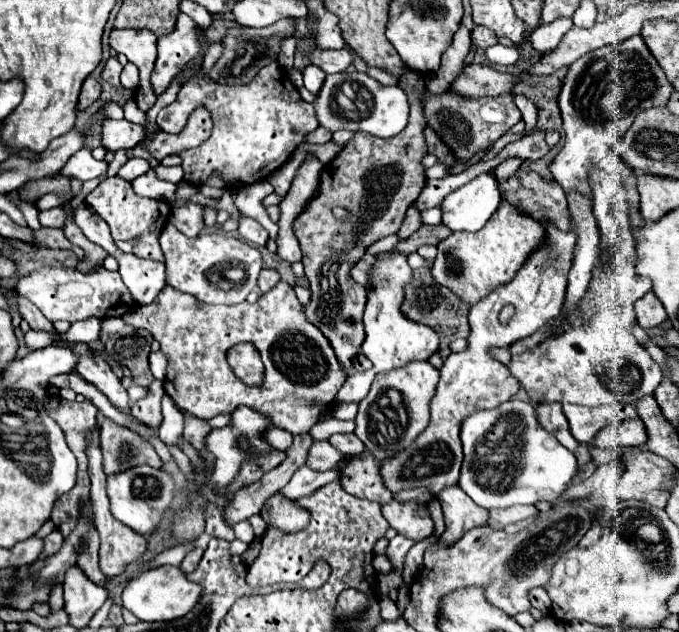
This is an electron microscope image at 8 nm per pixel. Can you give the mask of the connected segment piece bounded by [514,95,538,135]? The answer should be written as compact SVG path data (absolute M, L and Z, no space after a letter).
M514 95L514 101L516 101L516 107L522 111L522 117L524 117L524 123L526 123L526 129L524 133L532 133L534 127L536 127L536 121L538 121L538 113L536 113L536 107L530 99L526 99L524 95Z

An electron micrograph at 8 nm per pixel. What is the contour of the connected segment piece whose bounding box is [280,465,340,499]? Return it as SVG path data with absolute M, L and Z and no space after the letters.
M304 465L302 469L298 469L298 473L294 473L294 477L290 479L290 483L280 489L280 495L286 495L288 499L306 497L306 495L310 495L312 491L320 489L322 485L332 483L332 481L338 481L338 479L340 479L338 467L332 469L332 471L318 473L318 471L312 471L312 469L308 469L308 467Z

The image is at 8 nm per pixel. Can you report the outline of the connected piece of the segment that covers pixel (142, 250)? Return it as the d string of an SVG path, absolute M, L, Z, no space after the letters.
M116 175L112 179L102 181L92 193L88 193L86 205L90 205L94 209L94 213L98 213L108 223L114 241L138 239L138 243L134 245L134 251L132 251L134 255L162 261L162 249L160 249L158 237L162 233L162 227L168 223L168 215L170 215L170 205L166 201L136 195L132 191L132 185Z

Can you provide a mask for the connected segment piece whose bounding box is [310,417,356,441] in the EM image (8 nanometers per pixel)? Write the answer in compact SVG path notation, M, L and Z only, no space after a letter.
M326 419L326 421L318 421L312 429L310 429L310 435L316 439L316 441L324 441L328 439L330 435L334 433L352 433L354 431L354 421L340 421L340 419Z

